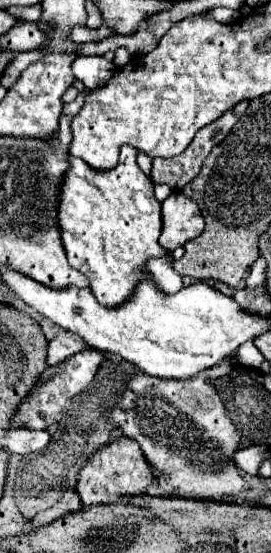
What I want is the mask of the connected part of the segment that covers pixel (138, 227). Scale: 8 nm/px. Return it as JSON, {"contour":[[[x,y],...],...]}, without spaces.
{"contour":[[[124,145],[120,151],[120,163],[112,171],[94,171],[84,161],[70,157],[70,171],[64,177],[62,193],[60,193],[60,229],[62,241],[66,247],[68,261],[74,269],[84,273],[90,279],[90,289],[94,297],[104,307],[118,307],[126,303],[130,295],[134,295],[138,283],[148,273],[146,261],[150,257],[166,257],[170,255],[160,247],[158,237],[162,231],[162,203],[154,197],[154,183],[144,175],[136,165],[136,151],[130,145]]]}

